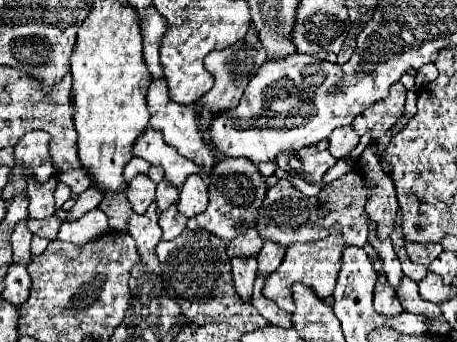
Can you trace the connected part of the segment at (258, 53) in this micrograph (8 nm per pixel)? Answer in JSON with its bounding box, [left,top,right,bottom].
[200,28,268,128]

